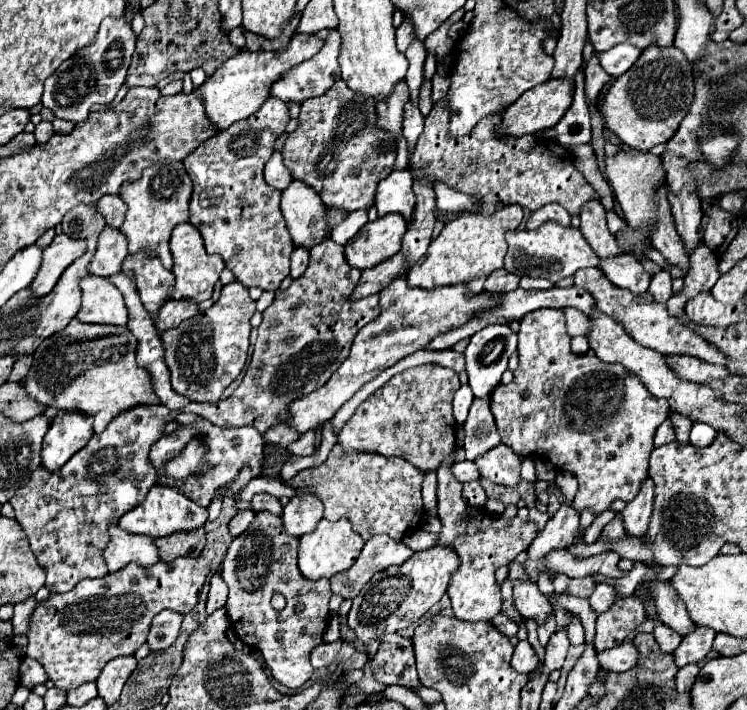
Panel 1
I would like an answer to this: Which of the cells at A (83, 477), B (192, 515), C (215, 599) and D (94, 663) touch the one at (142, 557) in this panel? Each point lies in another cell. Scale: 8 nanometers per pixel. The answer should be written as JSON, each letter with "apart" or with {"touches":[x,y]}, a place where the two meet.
{"A":{"touches":[106,547]},"B":{"touches":[134,533]},"C":"apart","D":{"touches":[136,564]}}

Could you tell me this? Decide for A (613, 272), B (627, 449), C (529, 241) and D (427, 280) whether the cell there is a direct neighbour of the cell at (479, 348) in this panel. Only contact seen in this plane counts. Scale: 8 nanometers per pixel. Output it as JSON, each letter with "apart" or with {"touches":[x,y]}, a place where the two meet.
{"A":"apart","B":{"touches":[517,343]},"C":"apart","D":"apart"}

